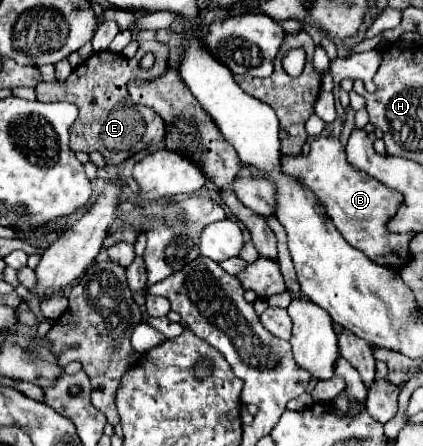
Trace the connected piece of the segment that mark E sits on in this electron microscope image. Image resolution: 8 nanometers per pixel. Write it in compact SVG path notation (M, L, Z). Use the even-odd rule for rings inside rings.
M146 40L140 44L136 56L130 60L124 58L122 54L114 54L108 50L94 52L84 64L74 68L74 72L68 76L68 80L52 82L52 84L40 82L36 86L36 98L40 102L64 100L64 102L76 104L80 114L70 130L72 150L74 152L82 150L86 154L98 150L106 158L106 164L120 164L128 156L132 156L140 150L156 148L160 144L160 140L164 140L164 136L166 136L166 124L162 122L162 116L158 116L150 108L132 104L130 94L128 94L128 82L138 80L138 78L154 80L154 78L162 76L168 70L168 50L170 48L164 42ZM146 52L152 52L156 56L156 64L150 70L140 70L138 62Z

